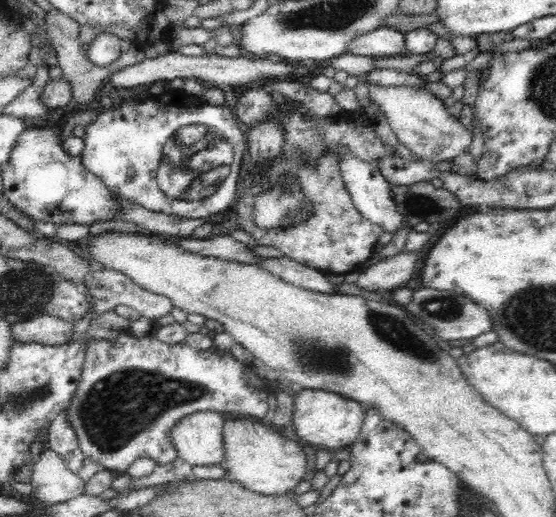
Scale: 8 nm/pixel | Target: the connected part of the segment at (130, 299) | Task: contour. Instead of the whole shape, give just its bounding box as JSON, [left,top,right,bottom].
[68,266,174,344]

